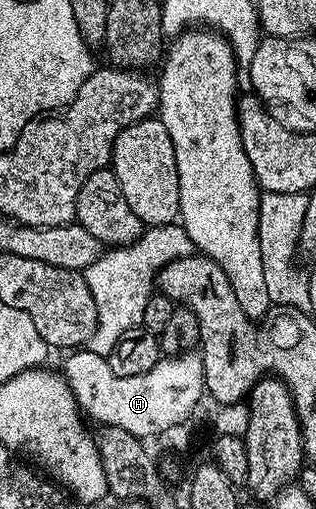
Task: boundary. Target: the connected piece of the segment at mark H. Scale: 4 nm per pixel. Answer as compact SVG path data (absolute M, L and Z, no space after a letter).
M88 348L74 349L68 356L70 358L65 362L63 377L82 411L90 419L93 417L94 423L123 428L126 432L134 434L136 438L143 439L164 432L180 422L188 423L193 418L193 409L199 404L201 396L206 393L203 360L197 352L162 357L161 361L155 364L155 368L147 372L139 372L139 376L115 376L115 372L111 372L108 357L91 352Z

